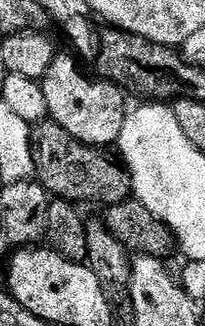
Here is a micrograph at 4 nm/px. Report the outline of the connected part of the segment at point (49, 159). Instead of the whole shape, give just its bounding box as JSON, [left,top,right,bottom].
[32,121,133,205]

